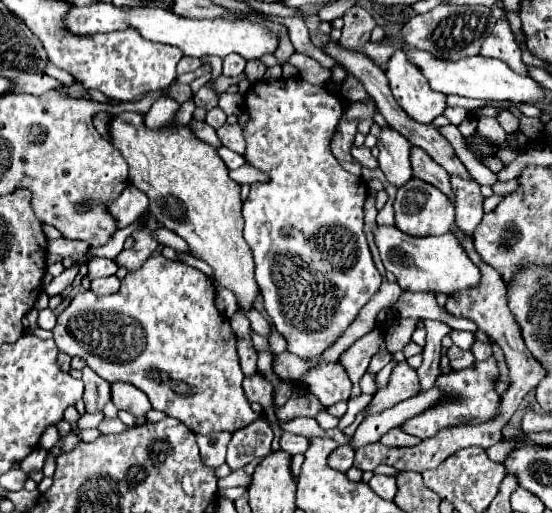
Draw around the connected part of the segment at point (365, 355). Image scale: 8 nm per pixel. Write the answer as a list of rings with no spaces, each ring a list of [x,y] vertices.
[[[375,327],[371,333],[367,333],[367,335],[361,337],[359,341],[355,341],[355,343],[339,357],[339,363],[345,367],[351,383],[353,383],[351,397],[361,393],[359,381],[361,381],[361,377],[365,375],[371,357],[373,357],[377,351],[381,351],[381,345],[385,343],[385,341],[383,341],[383,331],[381,331],[381,333],[379,333],[379,331],[381,331],[381,329]]]

